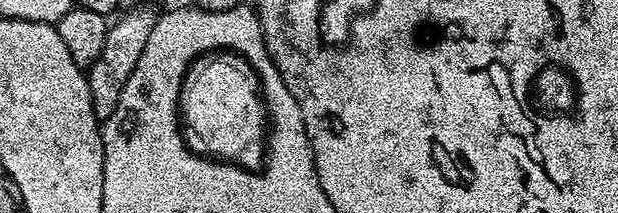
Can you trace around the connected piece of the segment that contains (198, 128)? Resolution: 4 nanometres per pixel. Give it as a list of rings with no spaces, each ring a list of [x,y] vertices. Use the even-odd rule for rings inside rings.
[[[216,50],[197,57],[181,85],[179,119],[185,143],[193,153],[258,170],[265,158],[267,111],[257,73],[242,54]]]

